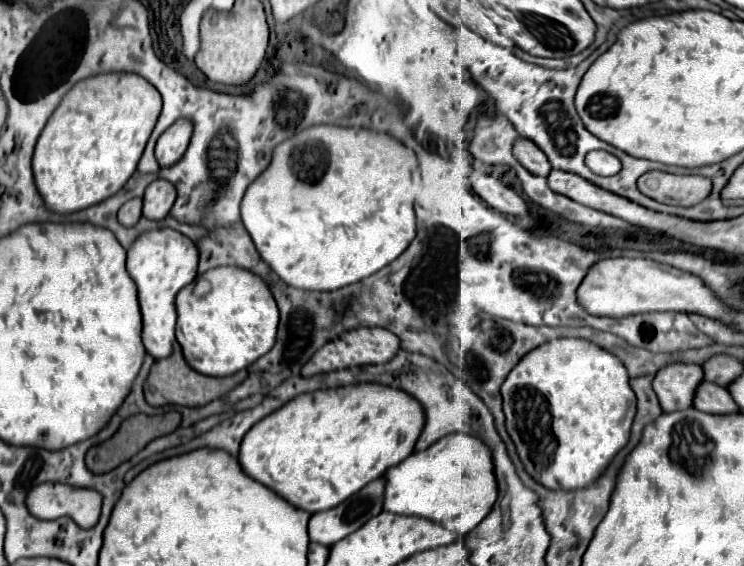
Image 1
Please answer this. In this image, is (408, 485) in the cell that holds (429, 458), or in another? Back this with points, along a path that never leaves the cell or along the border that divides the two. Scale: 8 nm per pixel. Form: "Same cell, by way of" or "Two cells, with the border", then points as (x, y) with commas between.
Same cell, by way of (407, 482)

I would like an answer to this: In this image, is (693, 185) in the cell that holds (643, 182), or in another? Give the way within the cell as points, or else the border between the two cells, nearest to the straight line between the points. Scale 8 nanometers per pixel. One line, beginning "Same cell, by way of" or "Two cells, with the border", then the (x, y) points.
Same cell, by way of (647, 190)

